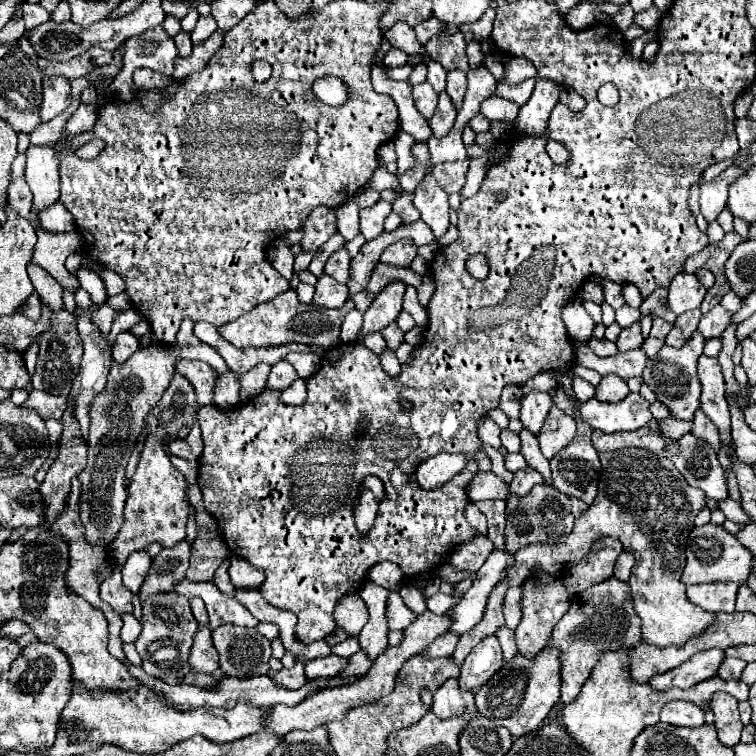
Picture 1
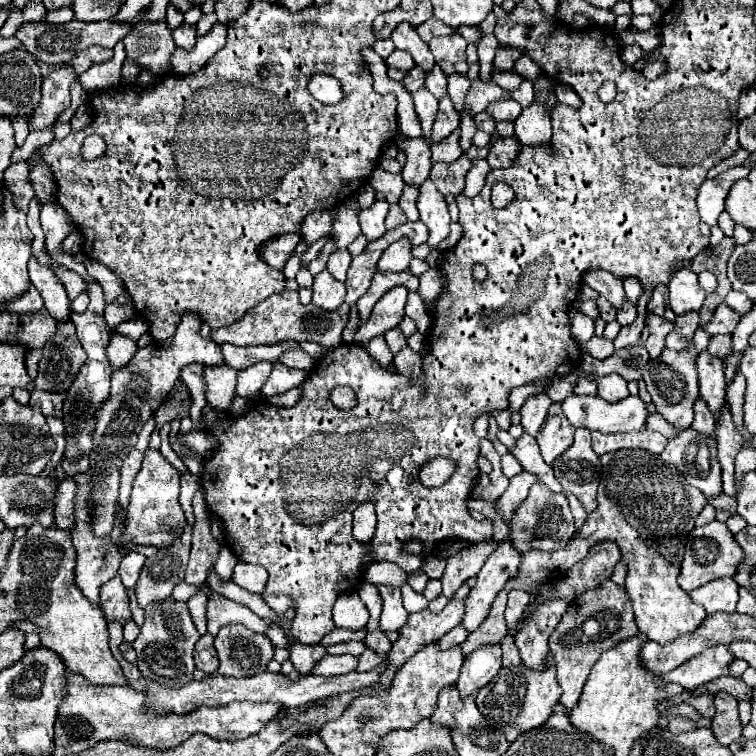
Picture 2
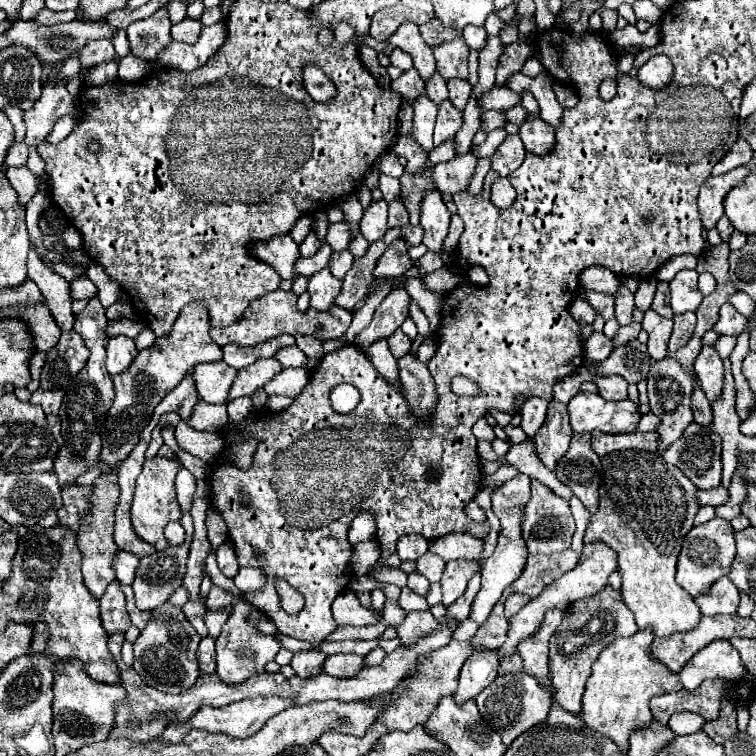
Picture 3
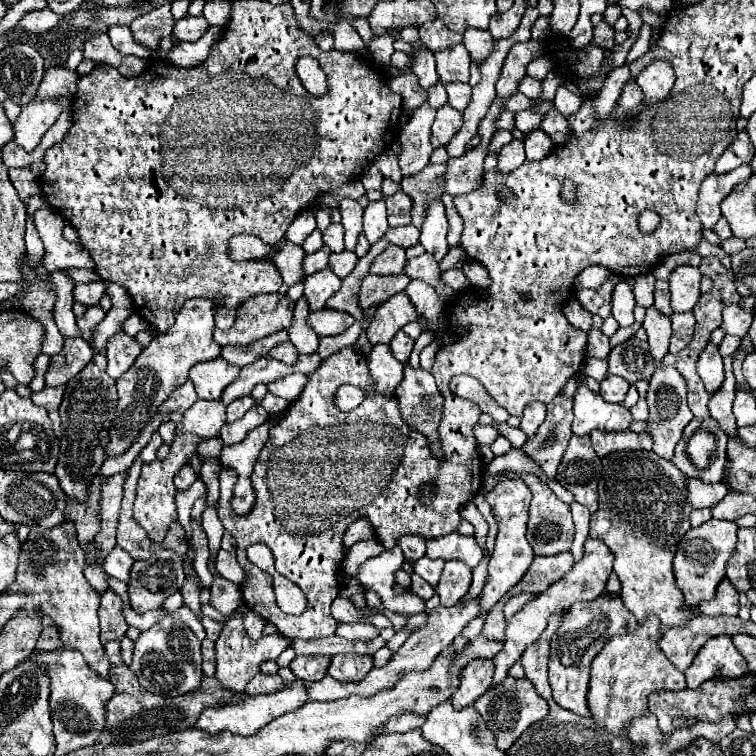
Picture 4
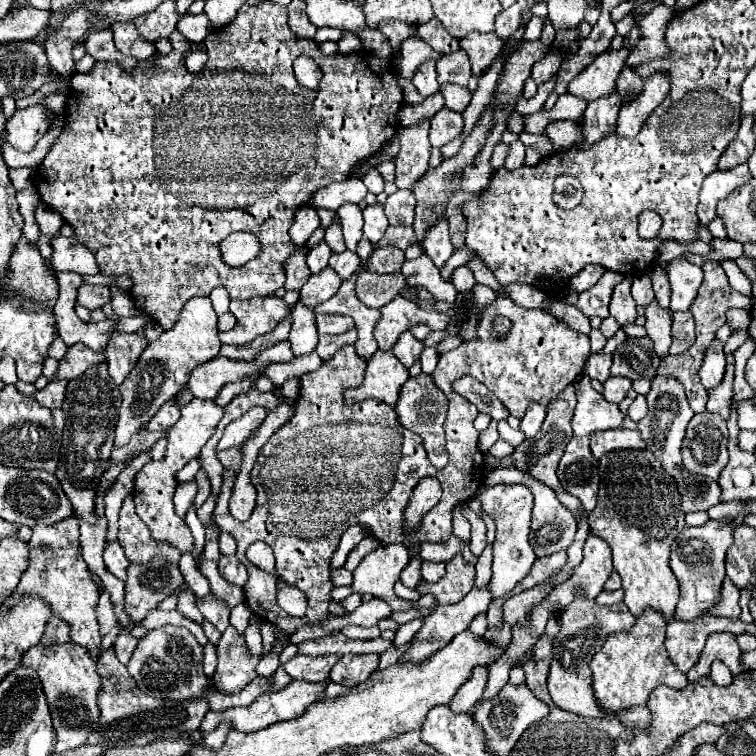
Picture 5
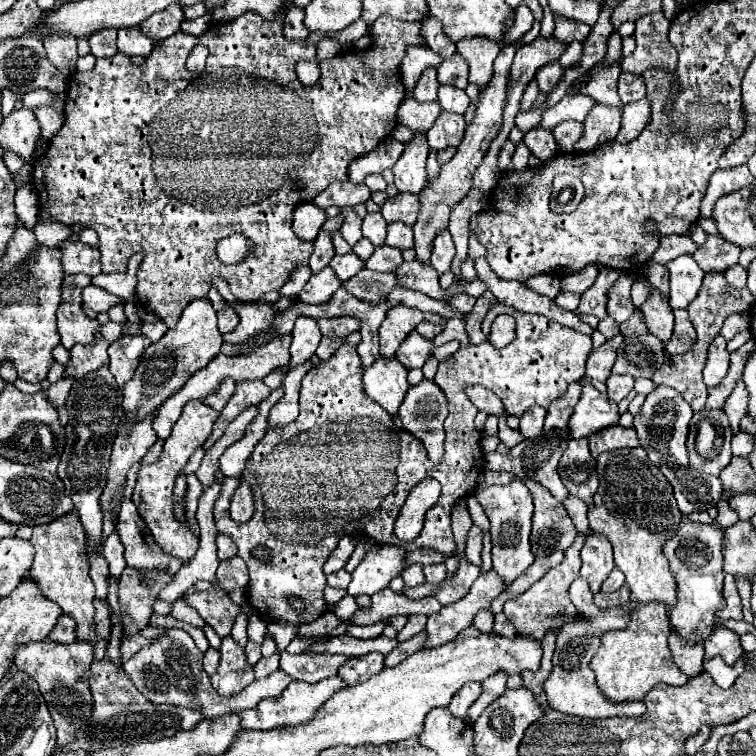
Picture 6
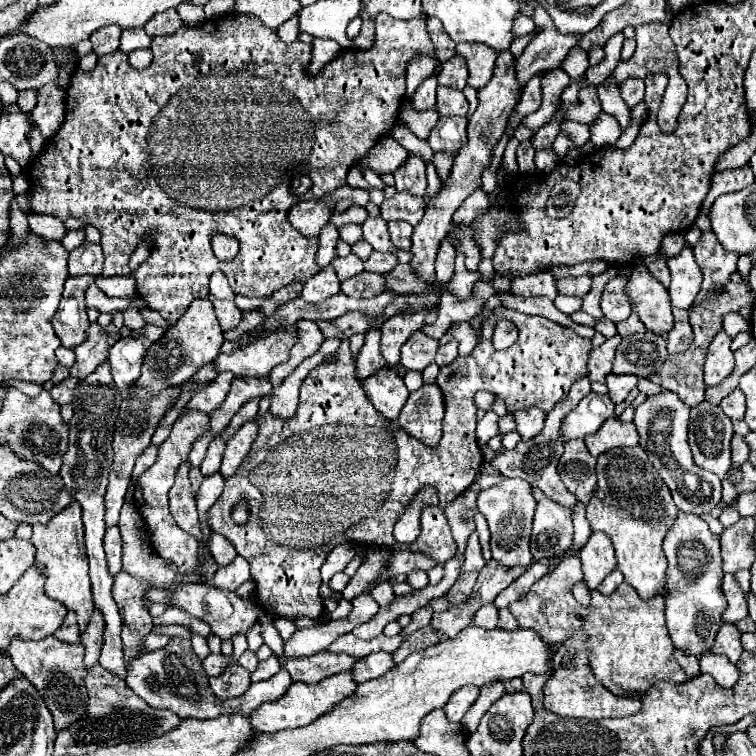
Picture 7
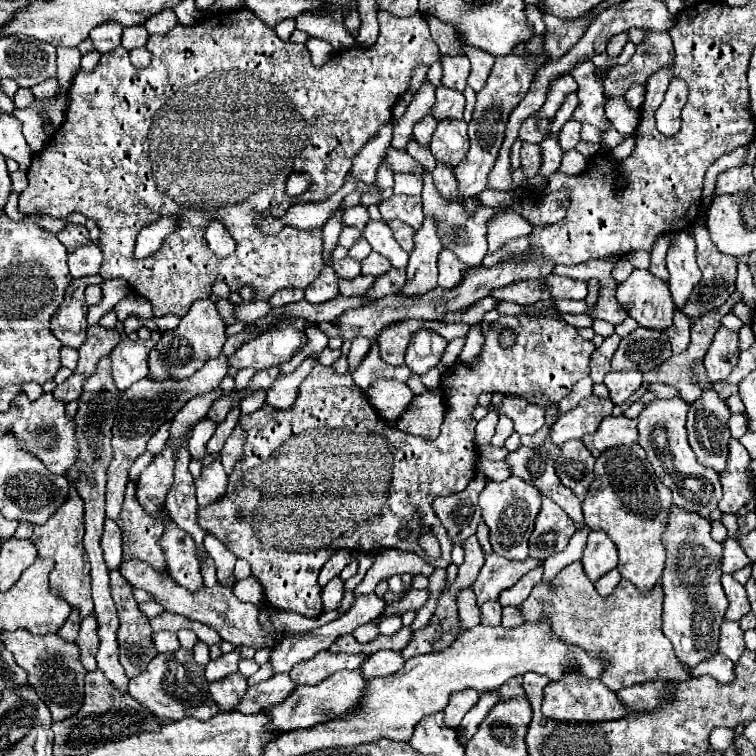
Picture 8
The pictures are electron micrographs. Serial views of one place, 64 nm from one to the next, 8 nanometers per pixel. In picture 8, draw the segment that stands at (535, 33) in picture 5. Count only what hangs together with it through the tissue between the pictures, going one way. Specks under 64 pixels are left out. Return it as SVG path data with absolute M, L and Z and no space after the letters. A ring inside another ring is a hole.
M500 56L500 60L494 62L492 74L490 74L486 86L478 92L476 108L474 108L472 120L468 124L468 136L470 136L468 156L454 168L460 196L470 198L470 196L486 190L488 172L492 170L492 164L496 162L500 144L504 140L504 128L506 128L508 116L518 106L518 102L524 98L524 94L528 92L532 78L534 78L534 72L536 72L534 68L520 66L520 58L516 58L516 56ZM430 216L424 218L424 224L414 232L414 248L410 252L410 262L406 266L408 272L408 284L404 286L402 294L414 296L414 294L424 294L432 288L436 288L436 260L442 250L436 220Z

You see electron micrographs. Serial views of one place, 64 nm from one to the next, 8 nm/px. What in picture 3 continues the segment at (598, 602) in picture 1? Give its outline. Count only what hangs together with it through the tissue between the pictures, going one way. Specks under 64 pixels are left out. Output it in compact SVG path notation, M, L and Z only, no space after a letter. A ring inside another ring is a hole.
M606 586L592 598L576 600L576 604L572 604L564 612L562 624L560 628L556 628L550 640L550 680L556 690L554 696L556 702L572 714L580 712L582 708L580 698L584 692L584 684L590 676L590 666L598 658L598 652L604 650L608 644L612 644L612 640L620 636L632 636L636 630L638 626L634 622L632 610L626 608L620 590Z

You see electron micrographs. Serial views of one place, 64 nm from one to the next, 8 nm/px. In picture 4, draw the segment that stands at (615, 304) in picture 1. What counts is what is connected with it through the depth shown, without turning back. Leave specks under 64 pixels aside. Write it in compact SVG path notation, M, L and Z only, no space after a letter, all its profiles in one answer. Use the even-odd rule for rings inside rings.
M588 266L586 270L582 270L576 276L576 290L582 288L600 288L600 284L604 284L604 280L608 280L608 276L612 276L604 266Z

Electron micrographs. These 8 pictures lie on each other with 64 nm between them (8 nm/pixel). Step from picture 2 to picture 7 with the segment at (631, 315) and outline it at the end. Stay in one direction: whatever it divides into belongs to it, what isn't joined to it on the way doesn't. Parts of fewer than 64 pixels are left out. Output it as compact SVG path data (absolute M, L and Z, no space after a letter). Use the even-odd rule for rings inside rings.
M618 274L606 284L602 294L602 312L614 324L626 320L632 312L632 304L628 300L628 294L624 292L626 284L628 284L628 274Z

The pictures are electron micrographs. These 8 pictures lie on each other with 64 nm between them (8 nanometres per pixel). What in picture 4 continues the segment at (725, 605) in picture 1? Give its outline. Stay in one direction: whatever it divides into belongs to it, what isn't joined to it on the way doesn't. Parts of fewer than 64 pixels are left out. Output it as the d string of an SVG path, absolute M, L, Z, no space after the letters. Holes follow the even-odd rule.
M724 578L720 582L720 586L716 588L714 600L700 604L698 610L708 616L722 616L722 614L738 616L738 590L732 586L732 582L728 578Z

